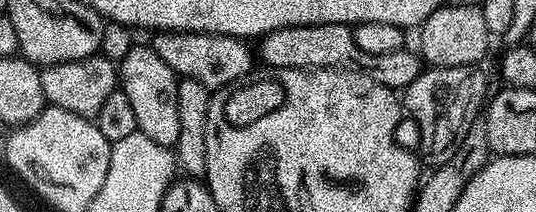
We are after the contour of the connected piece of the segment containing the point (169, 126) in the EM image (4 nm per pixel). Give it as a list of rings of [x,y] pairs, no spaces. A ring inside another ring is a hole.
[[[134,46],[120,61],[118,79],[120,90],[128,94],[132,110],[136,114],[138,131],[152,138],[152,142],[173,149],[180,138],[180,113],[176,106],[176,90],[180,78],[172,70],[172,66],[160,59],[160,54],[156,54],[153,46]]]

